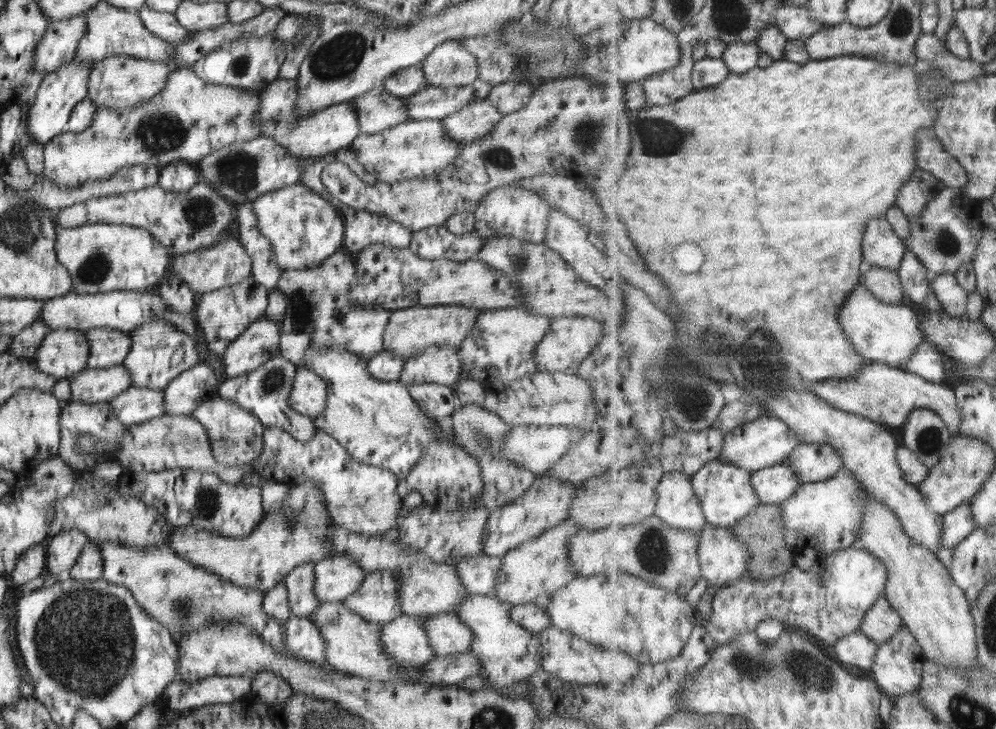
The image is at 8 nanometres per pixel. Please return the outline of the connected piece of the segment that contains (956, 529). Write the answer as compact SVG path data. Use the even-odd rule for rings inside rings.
M970 503L949 512L946 517L944 540L947 550L943 550L940 558L947 564L952 562L953 548L966 541L979 527L977 516Z

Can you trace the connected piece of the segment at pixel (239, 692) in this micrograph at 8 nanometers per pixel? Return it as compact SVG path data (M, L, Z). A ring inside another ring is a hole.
M213 676L199 681L172 681L160 698L172 711L186 712L216 703L232 703L251 692L251 678Z

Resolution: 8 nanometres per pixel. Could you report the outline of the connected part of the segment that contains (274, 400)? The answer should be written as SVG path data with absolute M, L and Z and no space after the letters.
M282 356L274 357L261 364L252 372L236 378L228 378L218 386L218 397L239 404L244 410L251 412L266 426L283 428L296 440L306 442L316 433L314 421L308 415L296 412L289 403L289 396L296 377L296 366Z

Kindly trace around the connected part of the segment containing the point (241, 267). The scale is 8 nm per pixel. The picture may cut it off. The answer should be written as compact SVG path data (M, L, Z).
M224 232L220 240L208 249L180 255L170 254L169 274L181 279L199 297L217 288L234 286L240 281L247 280L251 276L251 259L247 256L246 249L240 244L238 234Z

